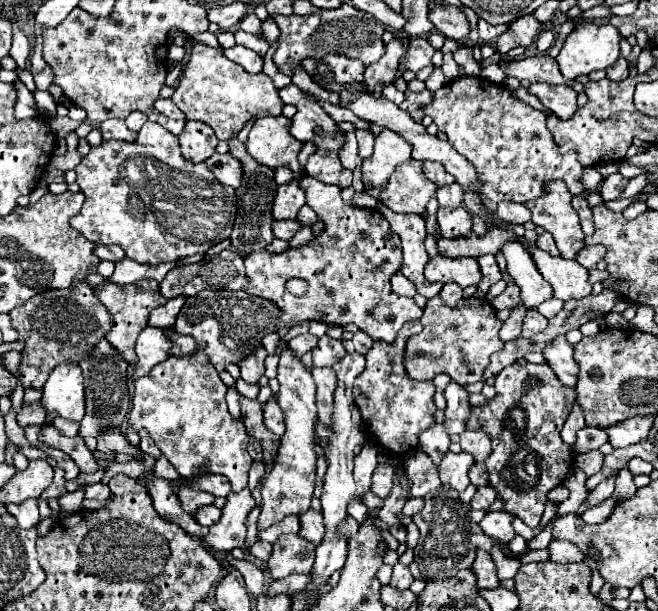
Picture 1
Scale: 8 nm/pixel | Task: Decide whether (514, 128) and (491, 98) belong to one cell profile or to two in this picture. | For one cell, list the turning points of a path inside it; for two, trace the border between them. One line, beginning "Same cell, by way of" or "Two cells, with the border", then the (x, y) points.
Same cell, by way of (499, 125)

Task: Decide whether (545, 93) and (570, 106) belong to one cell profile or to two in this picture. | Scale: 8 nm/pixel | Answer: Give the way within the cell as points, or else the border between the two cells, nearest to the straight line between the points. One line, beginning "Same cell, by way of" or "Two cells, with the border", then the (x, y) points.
Same cell, by way of (556, 100)

